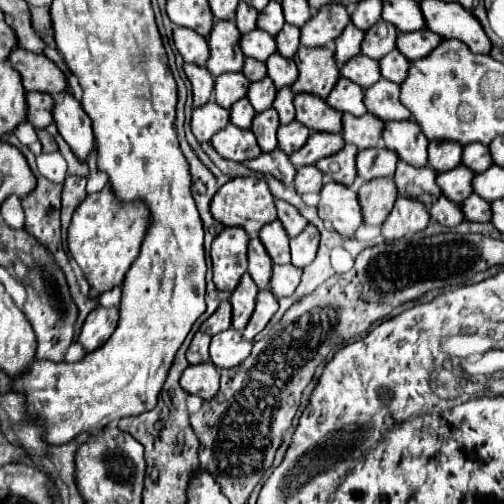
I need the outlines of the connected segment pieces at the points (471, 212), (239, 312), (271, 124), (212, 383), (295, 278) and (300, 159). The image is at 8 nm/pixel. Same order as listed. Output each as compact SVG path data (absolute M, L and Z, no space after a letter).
M470 195L464 203L462 203L462 213L466 221L474 221L474 223L486 223L490 219L490 205L478 197L478 195Z
M244 273L244 277L240 279L240 285L234 289L230 303L232 303L232 327L242 331L246 327L246 323L250 321L250 315L254 311L254 303L256 303L256 295L258 295L258 287L252 281L252 277L248 273Z
M266 109L262 113L256 113L250 129L256 135L262 151L274 151L278 147L278 141L276 141L278 125L280 125L280 121L278 121L278 113L274 109Z
M198 363L188 365L180 377L180 385L186 393L198 395L204 401L210 401L218 393L218 369L212 363Z
M274 265L272 269L272 279L270 279L270 291L280 299L280 297L290 297L302 277L302 269L292 267L292 265Z
M310 133L306 145L290 155L290 161L294 167L302 165L314 165L318 159L334 155L344 147L340 135L330 135L330 133Z

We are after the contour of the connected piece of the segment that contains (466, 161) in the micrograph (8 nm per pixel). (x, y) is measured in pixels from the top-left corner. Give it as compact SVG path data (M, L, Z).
M470 143L470 147L464 147L462 149L462 165L466 165L476 175L484 173L492 165L488 147L482 147L482 143Z

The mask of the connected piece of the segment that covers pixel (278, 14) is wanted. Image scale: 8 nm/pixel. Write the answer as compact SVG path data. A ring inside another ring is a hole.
M270 1L266 5L266 9L260 11L256 27L262 29L262 31L266 31L266 33L270 33L274 37L274 35L278 35L278 31L282 29L282 25L284 25L284 15L282 15L280 3L278 1Z

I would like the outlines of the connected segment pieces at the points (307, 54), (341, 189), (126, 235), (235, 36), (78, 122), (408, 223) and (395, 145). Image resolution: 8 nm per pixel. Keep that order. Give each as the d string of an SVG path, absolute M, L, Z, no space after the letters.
M300 47L294 55L298 65L298 79L292 85L294 93L312 93L326 99L340 77L340 69L334 63L334 53L326 47Z
M328 181L320 191L318 215L322 221L330 221L334 231L342 237L354 237L356 229L362 225L358 195L350 187L334 181Z
M104 187L82 201L68 229L68 249L72 259L84 271L84 277L96 297L122 285L126 271L138 257L144 235L146 211L142 211L142 207L126 207L126 211L118 211L118 207L114 207L114 195L110 195L110 187Z
M218 21L212 27L210 39L208 39L210 57L208 57L206 69L214 77L242 69L244 55L238 47L238 39L240 39L240 31L234 27L232 21Z
M64 91L64 97L60 103L54 105L52 115L60 135L70 145L70 149L80 159L88 159L94 147L94 133L90 127L90 117L82 111L80 101L72 93Z
M396 199L394 209L382 223L382 237L386 241L394 241L406 235L414 235L418 231L424 231L428 221L428 209L422 207L422 203L414 203L414 199Z
M386 121L382 131L384 147L398 153L398 159L412 167L424 167L428 163L428 139L418 131L414 121Z

